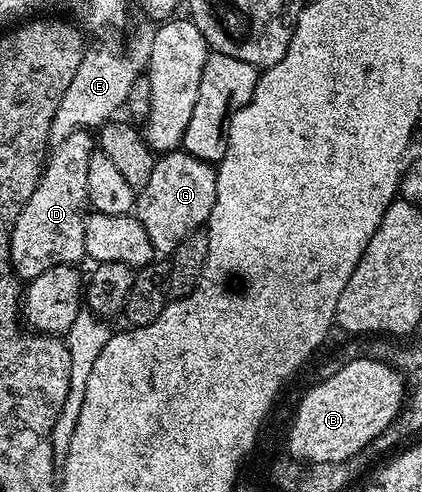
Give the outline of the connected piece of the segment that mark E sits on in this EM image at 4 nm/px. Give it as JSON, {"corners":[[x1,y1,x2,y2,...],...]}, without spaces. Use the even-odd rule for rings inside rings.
{"corners":[[141,21,141,26,132,34,128,47,121,54,112,50,85,49,82,64,78,64,78,72,74,72,74,80,70,80,70,88,66,88,66,96,62,96,62,104,58,104,58,112,54,112,52,127,48,133,53,143,66,140,75,130,91,131,106,122,113,121,116,114,125,109,130,87,134,80,145,73,150,52,154,44,156,26,151,21]]}

